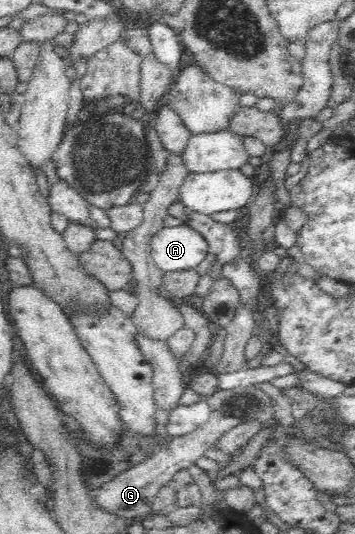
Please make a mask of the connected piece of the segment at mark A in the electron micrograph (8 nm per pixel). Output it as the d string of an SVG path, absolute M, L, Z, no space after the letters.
M185 223L164 227L150 243L152 261L164 273L196 270L209 254L206 239Z

